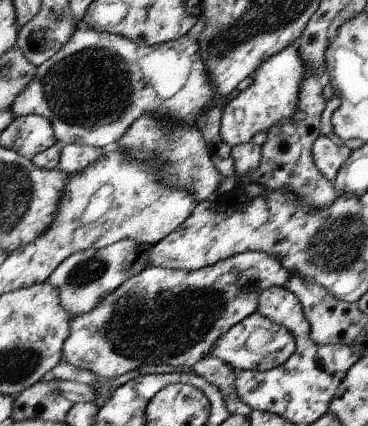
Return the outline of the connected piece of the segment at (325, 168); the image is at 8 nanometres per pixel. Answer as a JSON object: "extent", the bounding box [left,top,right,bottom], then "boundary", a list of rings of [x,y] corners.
{"extent":[313,134,352,181],"boundary":[[[323,134],[318,137],[313,147],[314,162],[318,170],[331,181],[337,177],[339,170],[352,153],[352,147],[336,145]]]}

